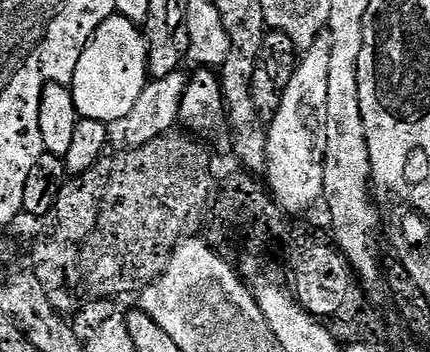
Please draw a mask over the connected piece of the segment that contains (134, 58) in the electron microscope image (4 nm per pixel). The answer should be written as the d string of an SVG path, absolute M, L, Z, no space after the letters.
M112 16L104 19L100 27L90 36L90 42L76 63L74 80L68 88L74 96L74 109L79 118L87 117L107 123L125 121L136 99L148 82L146 67L146 38L143 30L133 25L126 17Z

